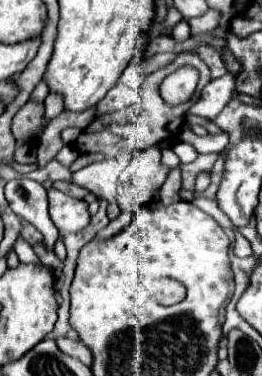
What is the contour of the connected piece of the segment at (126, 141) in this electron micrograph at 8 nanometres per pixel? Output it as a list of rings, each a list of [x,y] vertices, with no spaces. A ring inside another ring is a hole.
[[[180,52],[168,66],[151,73],[145,78],[142,86],[148,86],[148,100],[144,100],[140,104],[134,104],[134,106],[128,106],[124,112],[114,112],[114,114],[106,114],[106,116],[96,118],[86,130],[82,130],[82,134],[78,138],[78,150],[82,154],[100,152],[100,154],[110,158],[110,156],[130,154],[134,150],[146,150],[146,148],[150,148],[150,146],[154,146],[162,140],[170,140],[170,138],[178,136],[178,132],[180,132],[180,128],[186,120],[188,108],[200,98],[200,92],[208,82],[210,82],[210,68],[202,62],[202,58],[196,52]],[[184,64],[192,64],[194,68],[200,70],[200,82],[198,82],[196,94],[192,96],[190,102],[186,102],[182,106],[176,106],[176,108],[170,108],[162,102],[158,86],[170,72],[174,72],[176,68],[180,68]]]

